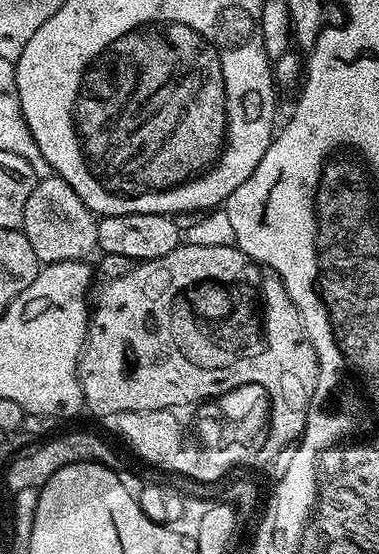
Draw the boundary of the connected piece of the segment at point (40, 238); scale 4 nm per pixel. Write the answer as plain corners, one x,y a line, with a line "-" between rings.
52,174
49,178
36,183
33,194
29,194
29,202
25,202
25,218
22,231
25,238
33,245
33,254
37,254
40,265
53,262
69,262
70,260
87,260
90,252
97,248
97,226
99,220
77,198
73,186
60,176

